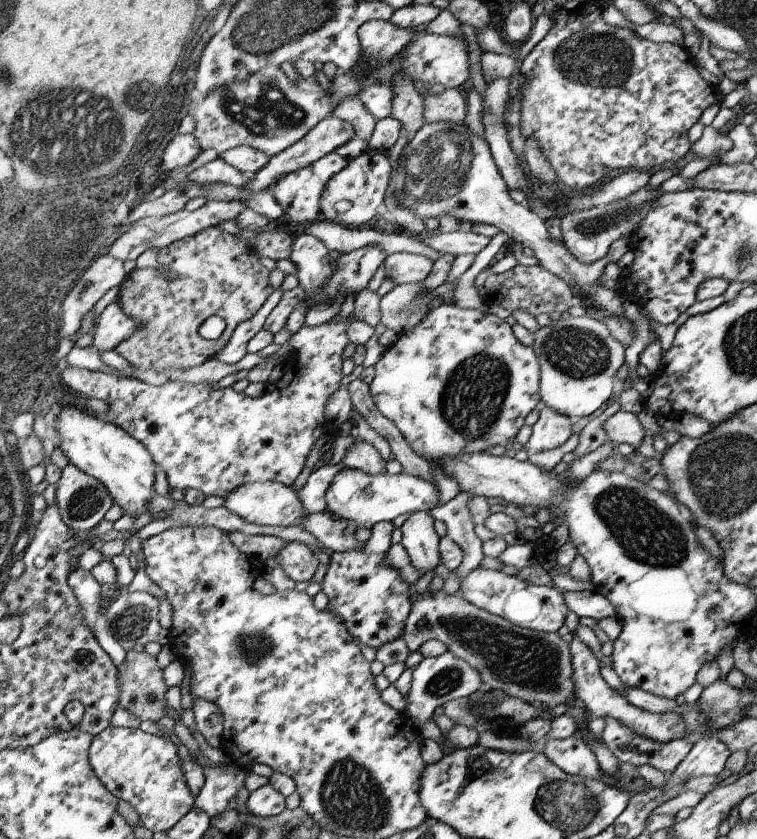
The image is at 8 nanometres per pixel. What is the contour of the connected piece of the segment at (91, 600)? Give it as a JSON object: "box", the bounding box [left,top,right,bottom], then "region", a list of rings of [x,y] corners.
{"box":[69,568,100,629],"region":[[[73,568],[69,573],[69,585],[74,594],[77,595],[81,613],[85,615],[85,622],[89,623],[92,629],[96,622],[96,617],[100,614],[100,587],[86,569]]]}

